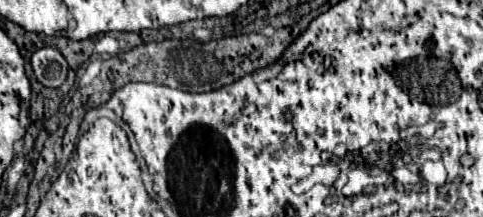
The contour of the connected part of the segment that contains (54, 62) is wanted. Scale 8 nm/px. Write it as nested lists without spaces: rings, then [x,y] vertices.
[[[55,47],[37,49],[31,57],[35,77],[45,87],[61,87],[67,77],[67,61]]]

